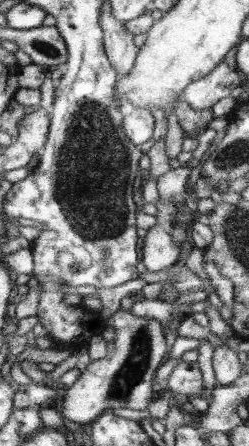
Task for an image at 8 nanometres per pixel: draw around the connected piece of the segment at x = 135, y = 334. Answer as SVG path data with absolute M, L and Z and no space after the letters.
M121 308L116 310L115 314L107 321L107 325L116 330L116 335L114 336L115 348L112 352L107 352L104 358L90 362L71 387L63 388L64 400L58 404L58 408L62 418L64 417L66 420L84 425L95 421L105 411L114 408L144 410L148 408L150 401L152 402L154 376L161 369L164 355L168 352L165 336L166 328L154 318L135 316Z

